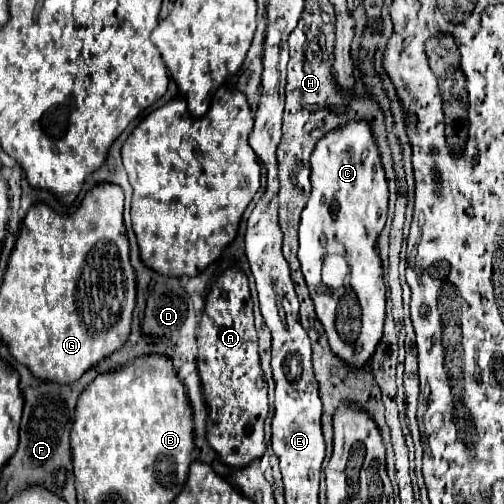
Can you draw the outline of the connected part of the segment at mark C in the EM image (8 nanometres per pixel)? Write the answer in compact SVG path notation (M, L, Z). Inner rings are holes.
M348 122L344 128L334 130L328 136L324 136L316 144L310 162L312 162L312 194L308 198L308 204L302 210L298 258L300 258L302 272L304 272L308 290L310 290L310 298L316 306L318 320L326 330L332 352L340 360L344 360L350 368L364 370L384 332L386 288L382 282L382 264L380 264L376 242L386 224L388 182L386 182L384 168L380 164L380 152L378 152L378 146L374 142L368 122ZM326 254L340 254L348 262L350 272L342 280L342 284L336 288L324 286L322 282L322 266L324 266Z

